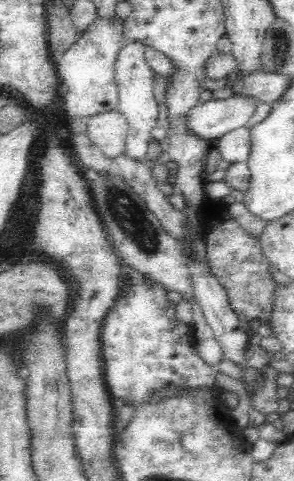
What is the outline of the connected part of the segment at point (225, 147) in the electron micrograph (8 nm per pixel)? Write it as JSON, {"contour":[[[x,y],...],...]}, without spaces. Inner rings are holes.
{"contour":[[[241,126],[224,133],[213,141],[211,148],[217,150],[219,157],[229,163],[245,162],[250,150],[249,127]]]}

